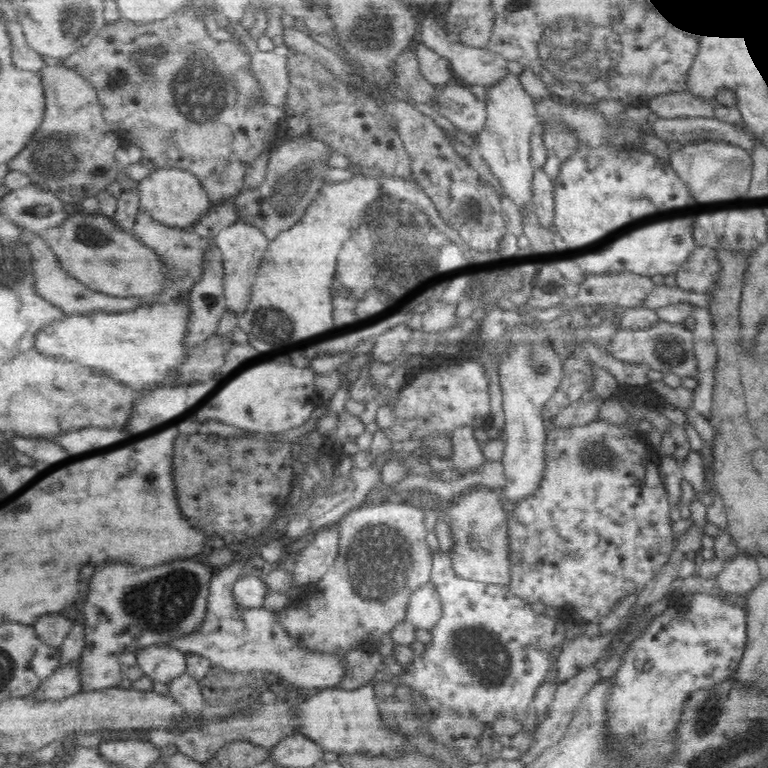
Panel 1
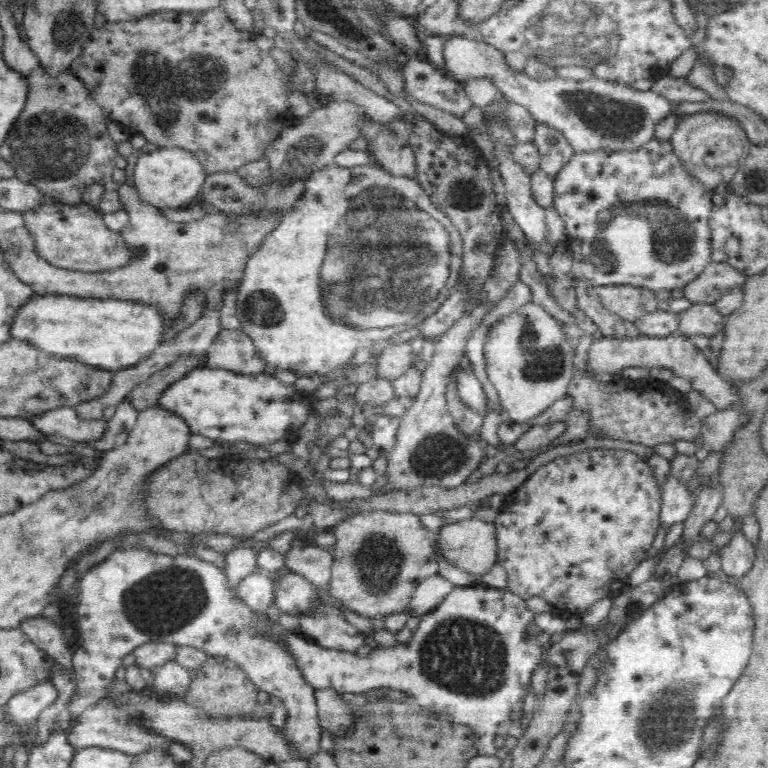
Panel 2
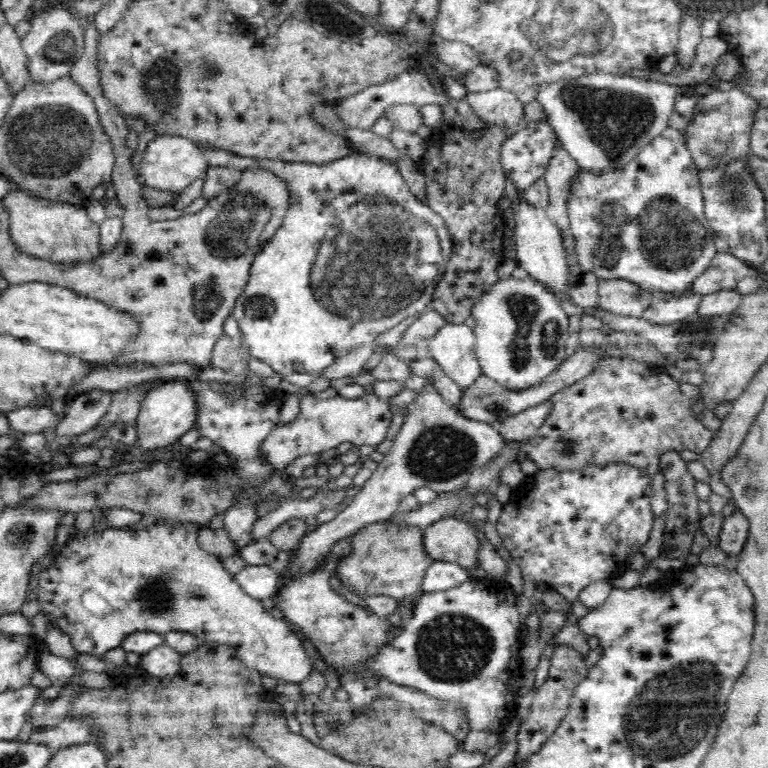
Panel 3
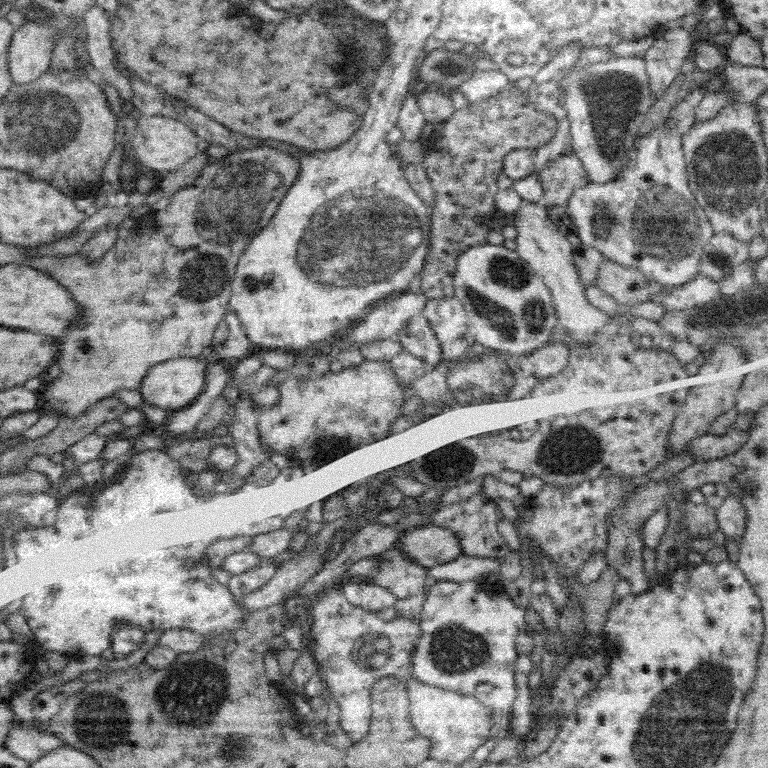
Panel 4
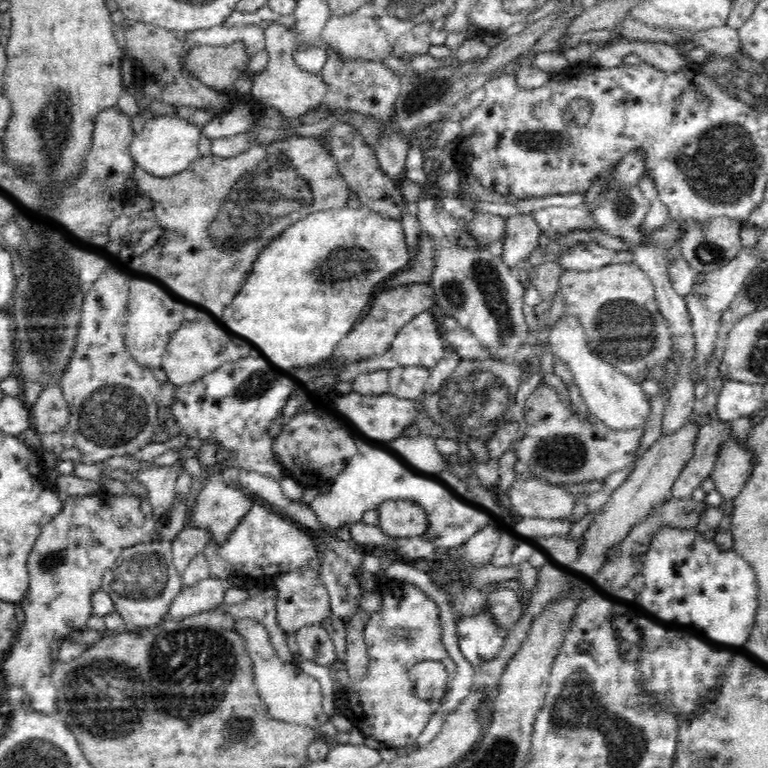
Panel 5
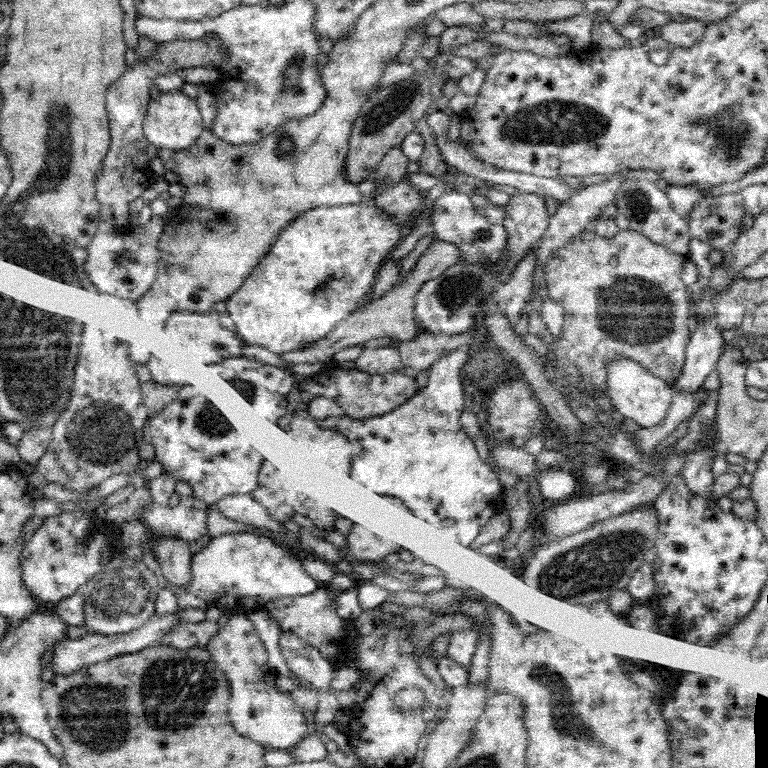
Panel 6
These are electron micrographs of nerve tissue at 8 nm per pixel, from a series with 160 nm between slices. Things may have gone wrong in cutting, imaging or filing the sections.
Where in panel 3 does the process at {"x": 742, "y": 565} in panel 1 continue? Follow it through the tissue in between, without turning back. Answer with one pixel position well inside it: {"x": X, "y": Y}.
{"x": 733, "y": 541}

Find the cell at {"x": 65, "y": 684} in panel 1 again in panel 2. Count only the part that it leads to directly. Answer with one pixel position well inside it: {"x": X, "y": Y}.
{"x": 25, "y": 707}

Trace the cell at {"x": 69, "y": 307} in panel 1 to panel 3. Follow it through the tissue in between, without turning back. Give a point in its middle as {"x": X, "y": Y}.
{"x": 182, "y": 277}

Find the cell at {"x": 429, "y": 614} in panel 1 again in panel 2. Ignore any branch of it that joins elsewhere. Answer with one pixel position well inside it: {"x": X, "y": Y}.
{"x": 432, "y": 592}

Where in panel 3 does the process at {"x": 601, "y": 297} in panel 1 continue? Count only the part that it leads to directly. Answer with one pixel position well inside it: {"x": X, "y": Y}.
{"x": 626, "y": 298}

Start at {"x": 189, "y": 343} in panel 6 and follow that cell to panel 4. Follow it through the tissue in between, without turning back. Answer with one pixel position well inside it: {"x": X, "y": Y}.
{"x": 173, "y": 386}

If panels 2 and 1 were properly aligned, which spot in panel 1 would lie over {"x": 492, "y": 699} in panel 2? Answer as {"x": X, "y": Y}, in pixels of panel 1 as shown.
{"x": 490, "y": 695}

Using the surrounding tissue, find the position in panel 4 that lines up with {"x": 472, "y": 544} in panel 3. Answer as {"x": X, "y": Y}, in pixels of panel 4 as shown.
{"x": 474, "y": 551}

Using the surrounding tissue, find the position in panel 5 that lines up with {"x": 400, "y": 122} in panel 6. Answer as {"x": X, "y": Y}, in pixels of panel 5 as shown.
{"x": 391, "y": 138}

